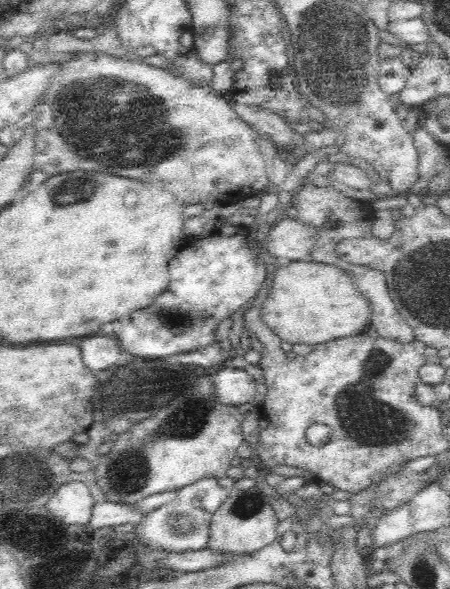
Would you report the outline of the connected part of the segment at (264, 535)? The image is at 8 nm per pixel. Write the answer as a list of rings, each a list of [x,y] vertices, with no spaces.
[[[256,486],[247,490],[232,488],[229,497],[211,516],[206,548],[232,556],[256,552],[276,540],[278,520],[270,504],[270,494],[262,494]]]

